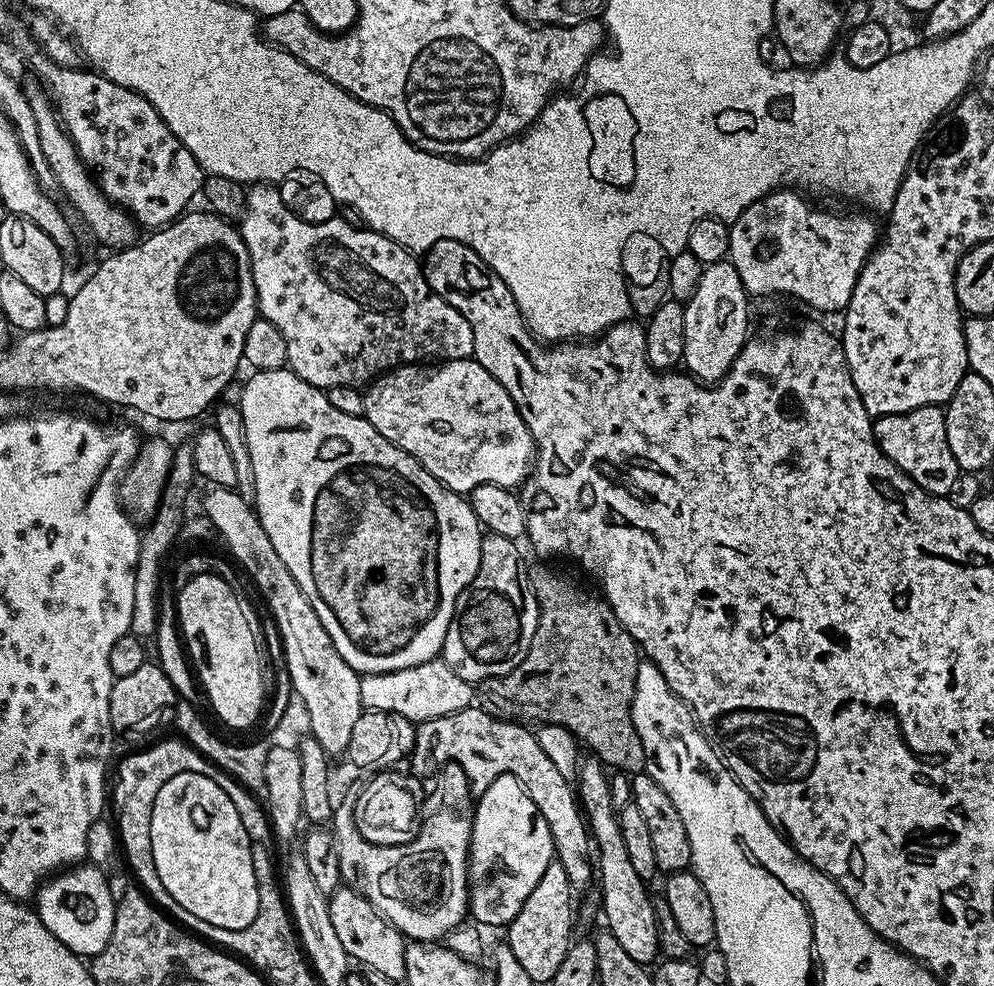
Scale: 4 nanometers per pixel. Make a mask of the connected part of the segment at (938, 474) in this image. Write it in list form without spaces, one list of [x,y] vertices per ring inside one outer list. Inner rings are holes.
[[[935,404],[923,405],[909,412],[877,416],[872,422],[876,445],[903,470],[918,486],[935,496],[948,496],[956,479],[962,476],[954,454],[950,454],[950,442],[946,442],[944,408]]]

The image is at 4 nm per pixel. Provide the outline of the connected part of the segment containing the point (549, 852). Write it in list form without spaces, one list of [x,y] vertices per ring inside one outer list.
[[[510,773],[502,774],[484,788],[476,803],[476,813],[471,813],[472,836],[468,839],[468,911],[477,925],[501,924],[507,926],[522,910],[526,898],[530,898],[530,890],[538,886],[538,878],[542,878],[546,866],[554,862],[554,842],[550,834],[550,826],[546,826],[546,818],[534,806],[534,798],[526,794],[522,782]]]

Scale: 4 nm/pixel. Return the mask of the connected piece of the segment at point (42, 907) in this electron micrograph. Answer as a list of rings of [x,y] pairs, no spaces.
[[[84,862],[79,866],[69,867],[53,875],[36,889],[34,911],[40,921],[65,944],[71,952],[81,958],[97,956],[110,942],[116,917],[116,900],[108,880],[104,877],[105,869],[93,863]]]

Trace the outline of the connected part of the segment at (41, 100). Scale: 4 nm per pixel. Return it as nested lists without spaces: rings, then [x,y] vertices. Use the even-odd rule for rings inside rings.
[[[43,87],[28,88],[26,95],[30,106],[34,110],[34,118],[38,122],[38,138],[42,142],[42,154],[50,166],[55,183],[60,183],[62,191],[68,195],[70,203],[76,207],[77,212],[86,223],[92,227],[92,232],[104,244],[109,244],[109,249],[119,250],[129,248],[138,239],[138,225],[123,208],[119,208],[104,195],[99,184],[96,183],[89,167],[80,159],[78,150],[68,133],[64,130],[64,125],[60,123],[56,109]]]

